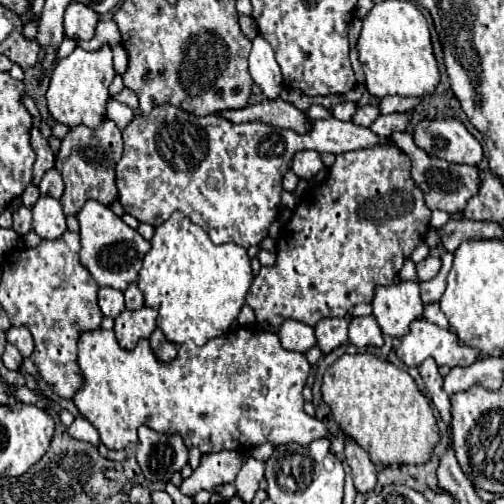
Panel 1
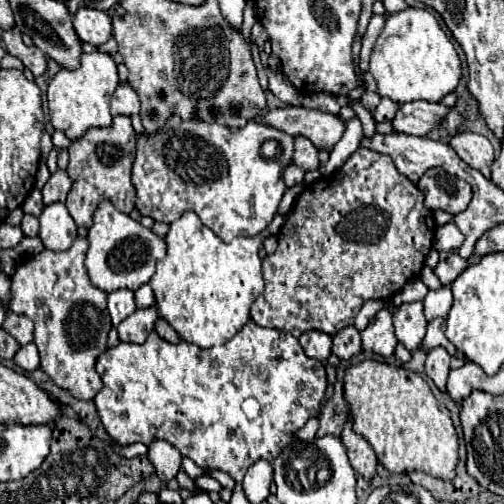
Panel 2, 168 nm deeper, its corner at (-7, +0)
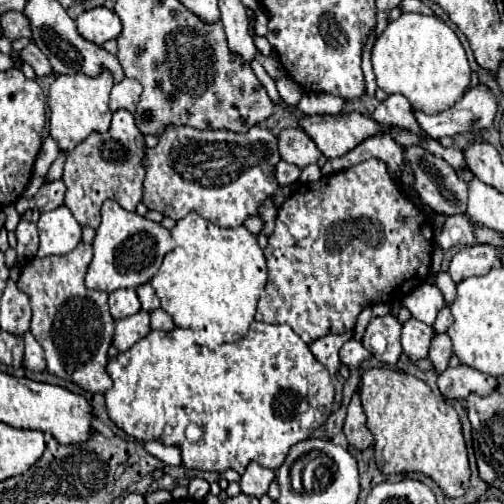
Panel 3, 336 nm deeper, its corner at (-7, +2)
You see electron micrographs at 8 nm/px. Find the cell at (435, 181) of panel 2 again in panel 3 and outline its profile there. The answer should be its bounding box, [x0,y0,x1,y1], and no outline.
[405,147,467,215]

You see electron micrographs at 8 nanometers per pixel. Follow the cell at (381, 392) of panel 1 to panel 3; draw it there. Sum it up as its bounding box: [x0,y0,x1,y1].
[359,367,469,497]

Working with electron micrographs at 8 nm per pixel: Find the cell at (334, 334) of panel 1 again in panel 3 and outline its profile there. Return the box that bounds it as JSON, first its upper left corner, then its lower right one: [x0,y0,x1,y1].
[339,339,369,367]

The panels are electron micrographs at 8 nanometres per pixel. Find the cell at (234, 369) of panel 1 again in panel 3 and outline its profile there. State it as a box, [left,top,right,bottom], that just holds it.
[105,321,335,473]

